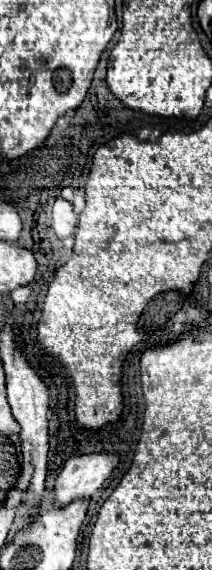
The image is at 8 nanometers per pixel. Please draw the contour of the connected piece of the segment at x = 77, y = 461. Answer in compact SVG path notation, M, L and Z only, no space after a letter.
M109 453L79 455L67 459L65 467L57 475L53 489L57 507L67 507L75 499L91 497L105 483L117 463L117 455Z

